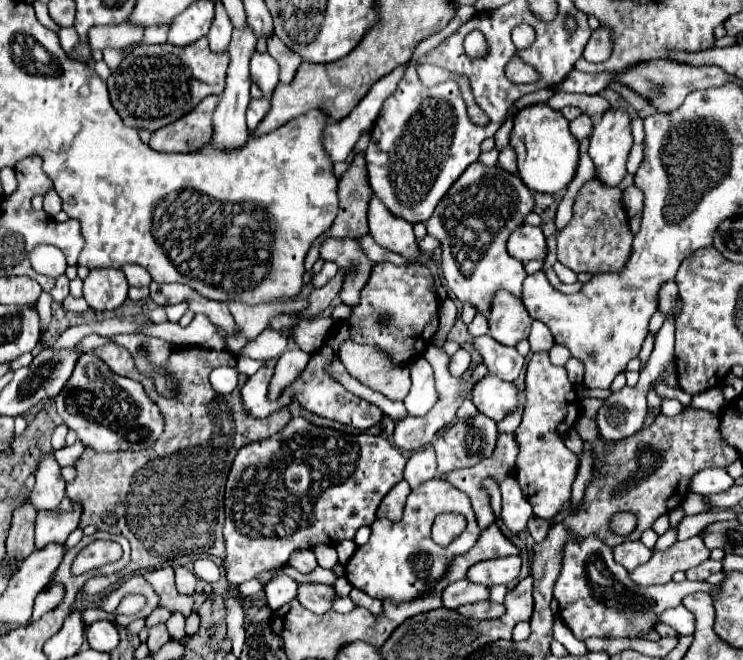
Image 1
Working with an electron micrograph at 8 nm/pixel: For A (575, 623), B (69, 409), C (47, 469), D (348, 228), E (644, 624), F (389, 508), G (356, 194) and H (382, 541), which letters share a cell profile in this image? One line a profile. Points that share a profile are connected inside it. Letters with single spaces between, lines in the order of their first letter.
A E
B
C
D G
F
H

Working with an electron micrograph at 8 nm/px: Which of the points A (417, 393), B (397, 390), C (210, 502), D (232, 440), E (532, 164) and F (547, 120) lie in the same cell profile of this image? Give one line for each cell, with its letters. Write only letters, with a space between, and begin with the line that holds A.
A
B
C D
E F

